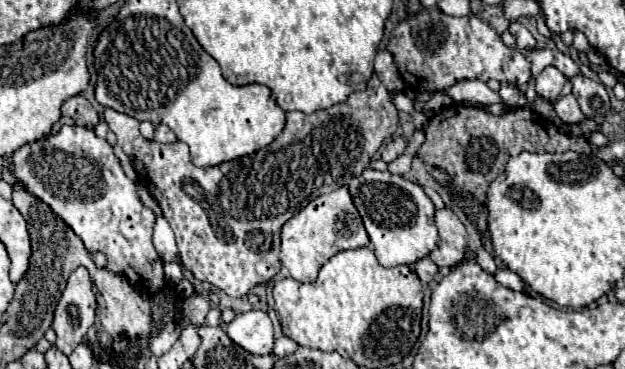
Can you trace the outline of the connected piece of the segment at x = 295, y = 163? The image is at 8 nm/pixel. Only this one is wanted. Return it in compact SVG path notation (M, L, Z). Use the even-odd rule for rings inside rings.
M372 76L364 92L352 92L342 104L334 104L312 114L288 112L284 132L270 146L258 150L256 154L210 168L194 166L190 162L188 146L180 140L172 144L160 144L142 138L138 132L138 120L128 114L106 108L104 120L116 134L118 146L122 146L122 150L134 158L134 168L142 184L158 200L168 224L176 234L184 268L190 270L196 280L208 282L224 290L228 296L244 296L254 286L272 280L280 272L280 228L284 222L288 222L316 196L328 194L340 186L348 186L354 176L360 176L374 152L380 148L382 140L396 132L398 110L390 100L390 92L376 76Z

